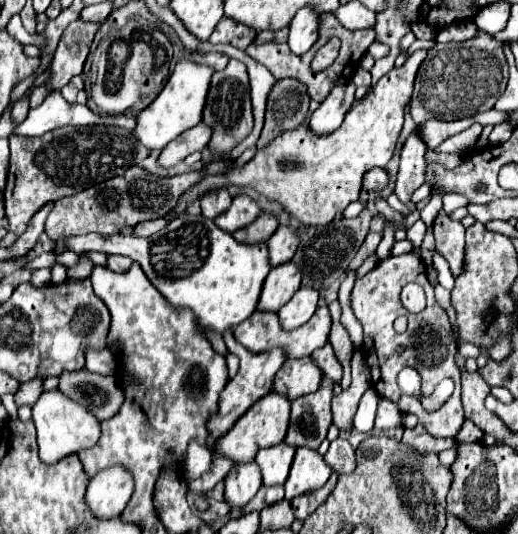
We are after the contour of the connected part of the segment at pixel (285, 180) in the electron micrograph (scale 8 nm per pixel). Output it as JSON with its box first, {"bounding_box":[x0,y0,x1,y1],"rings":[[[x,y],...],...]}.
{"bounding_box":[165,49,427,227],"rings":[[[419,49],[409,55],[401,67],[385,73],[371,95],[347,113],[343,125],[335,133],[315,137],[309,131],[309,125],[303,123],[295,131],[287,131],[275,137],[265,149],[259,149],[255,157],[243,167],[205,177],[203,181],[191,185],[179,199],[179,205],[165,217],[183,215],[191,201],[203,197],[209,191],[237,185],[251,187],[257,193],[265,195],[269,201],[283,205],[283,209],[303,225],[319,227],[331,223],[337,213],[359,199],[363,173],[373,167],[385,167],[393,157],[399,133],[403,129],[403,113],[413,91],[415,73],[425,55],[427,51]]]}

